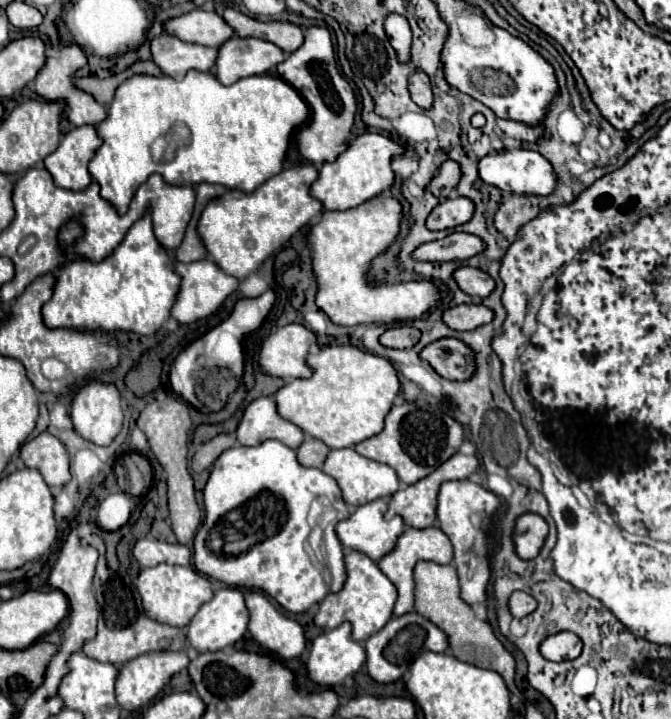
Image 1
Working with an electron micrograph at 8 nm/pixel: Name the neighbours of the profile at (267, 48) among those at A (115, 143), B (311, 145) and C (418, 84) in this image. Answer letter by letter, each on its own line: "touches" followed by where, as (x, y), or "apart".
A: touches (239, 79)
B: touches (280, 62)
C: apart

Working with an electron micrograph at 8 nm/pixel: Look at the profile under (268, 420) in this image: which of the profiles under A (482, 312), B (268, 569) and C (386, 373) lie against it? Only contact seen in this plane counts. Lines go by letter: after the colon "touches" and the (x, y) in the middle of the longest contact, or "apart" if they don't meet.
A: apart
B: touches (266, 440)
C: touches (287, 418)

